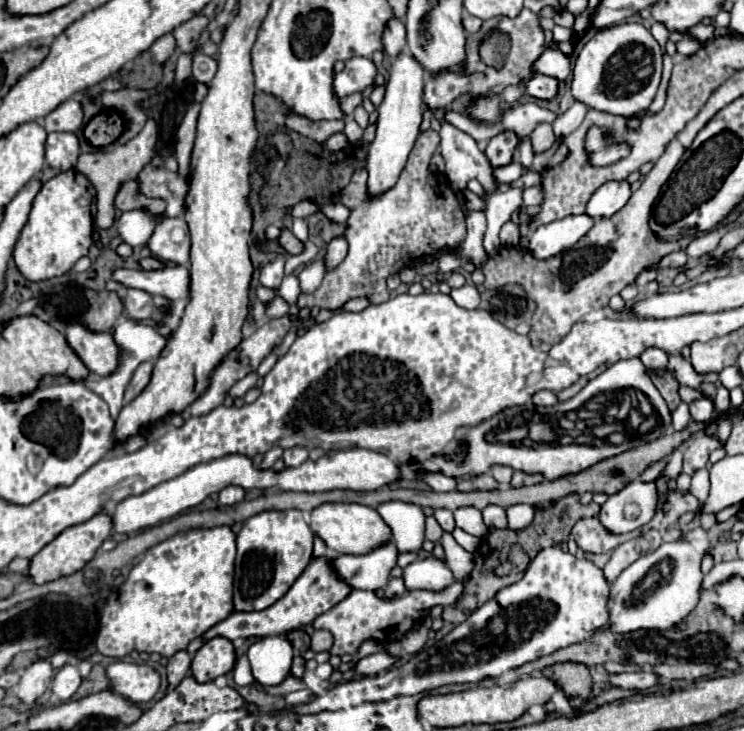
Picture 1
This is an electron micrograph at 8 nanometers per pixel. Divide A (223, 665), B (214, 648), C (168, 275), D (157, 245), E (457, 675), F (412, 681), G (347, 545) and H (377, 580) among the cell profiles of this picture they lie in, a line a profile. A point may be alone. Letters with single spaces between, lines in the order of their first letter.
A B
C
D
E F
G
H

